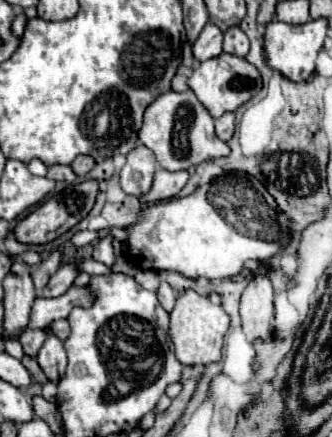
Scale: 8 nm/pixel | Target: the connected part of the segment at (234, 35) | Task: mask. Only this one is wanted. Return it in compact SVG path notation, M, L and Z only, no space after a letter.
M231 27L225 31L225 39L223 39L223 51L237 55L237 57L245 57L249 51L249 39L247 35L239 29L239 27Z

